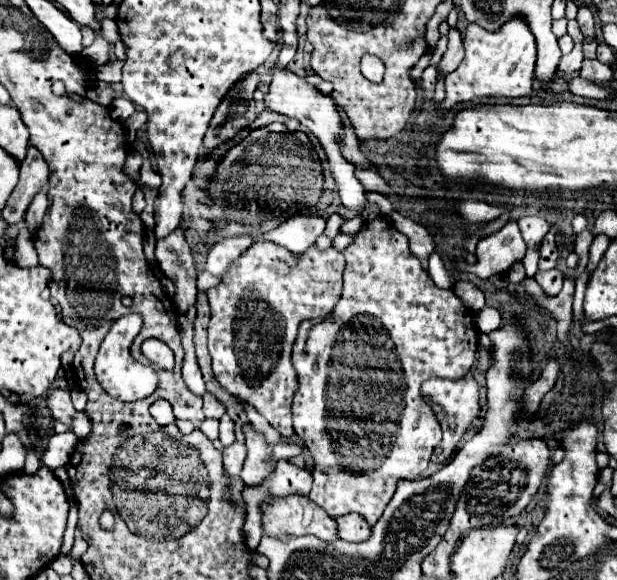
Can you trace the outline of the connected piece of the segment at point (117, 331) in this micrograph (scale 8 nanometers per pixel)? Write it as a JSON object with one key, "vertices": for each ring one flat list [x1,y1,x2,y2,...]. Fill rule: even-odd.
{"vertices":[[128,313,124,317,116,319,96,355,96,377,102,385,102,389,120,401,144,399,144,397,152,395,156,389,158,377,152,371,152,367,146,367,146,365,140,365,138,361,134,361,128,351,132,341,136,339,136,333,140,333,140,329,142,329,142,315,138,317,138,313]]}

